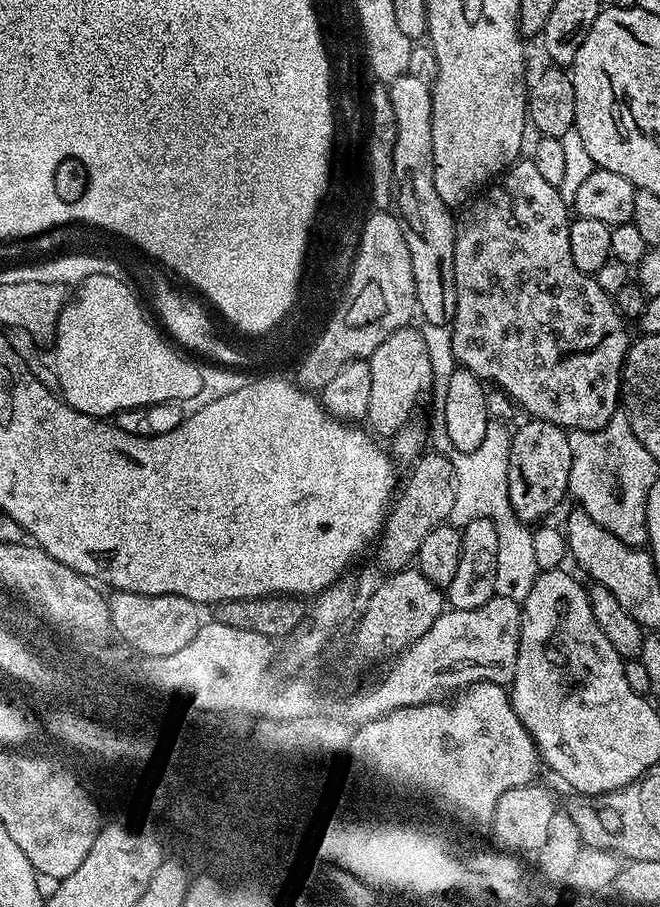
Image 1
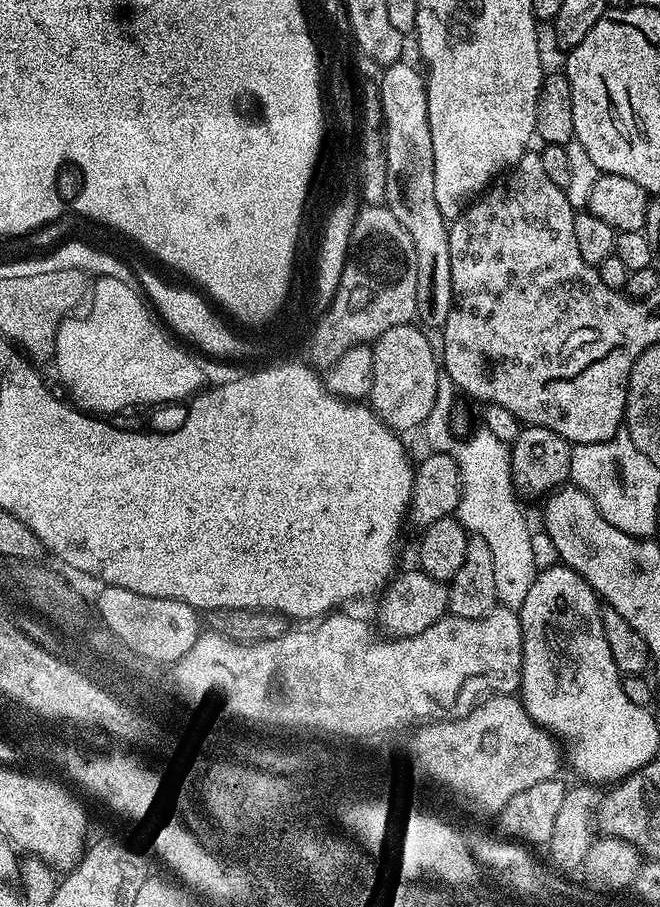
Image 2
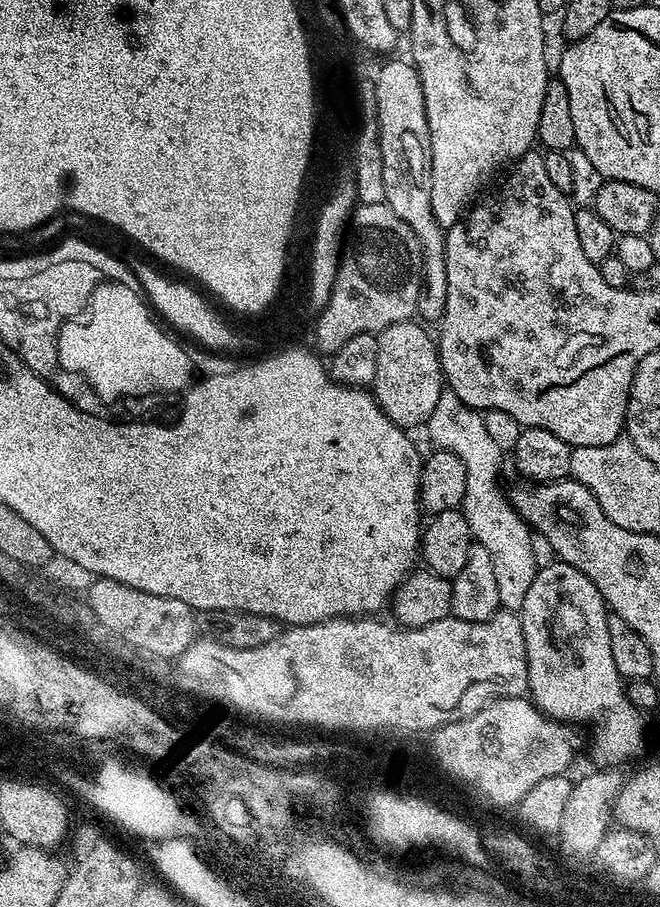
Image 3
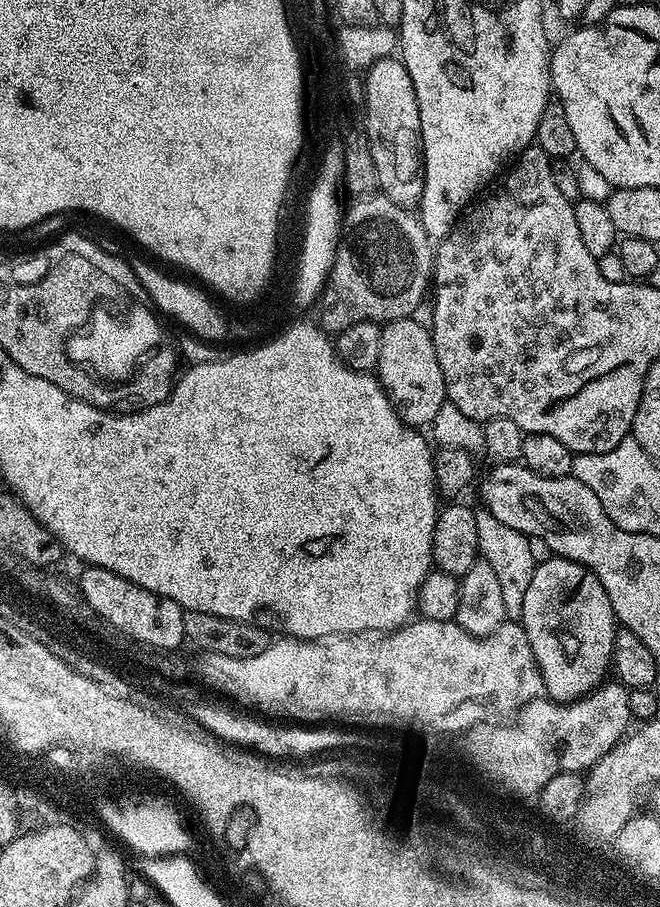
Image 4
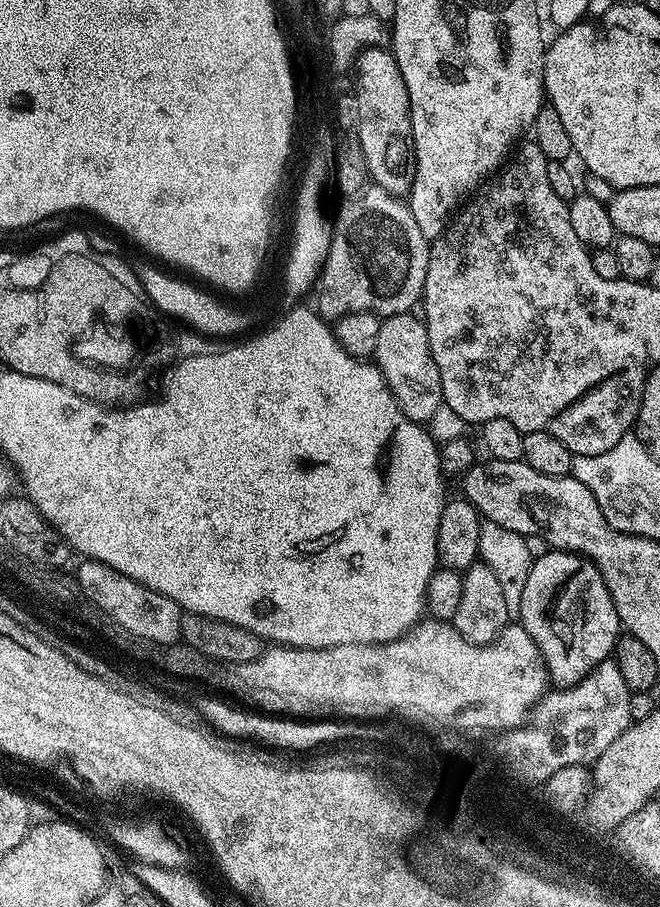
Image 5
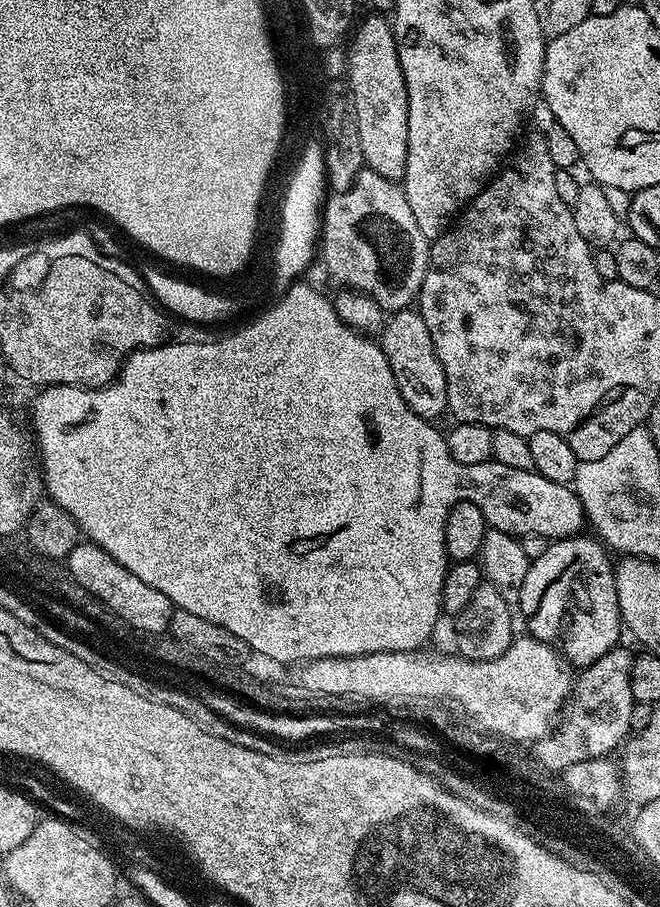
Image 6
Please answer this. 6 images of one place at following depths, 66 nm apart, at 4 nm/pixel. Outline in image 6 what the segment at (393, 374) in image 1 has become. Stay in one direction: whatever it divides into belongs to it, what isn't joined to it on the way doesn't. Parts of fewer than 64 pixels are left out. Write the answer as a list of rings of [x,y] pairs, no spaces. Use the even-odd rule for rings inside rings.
[[[401,310],[391,313],[384,321],[378,343],[390,362],[390,370],[394,370],[394,382],[398,382],[404,404],[410,406],[414,414],[429,422],[435,421],[435,416],[445,415],[448,412],[446,374],[442,362],[438,362],[438,354],[434,354],[430,330],[426,330],[426,322],[422,322],[419,311]]]

